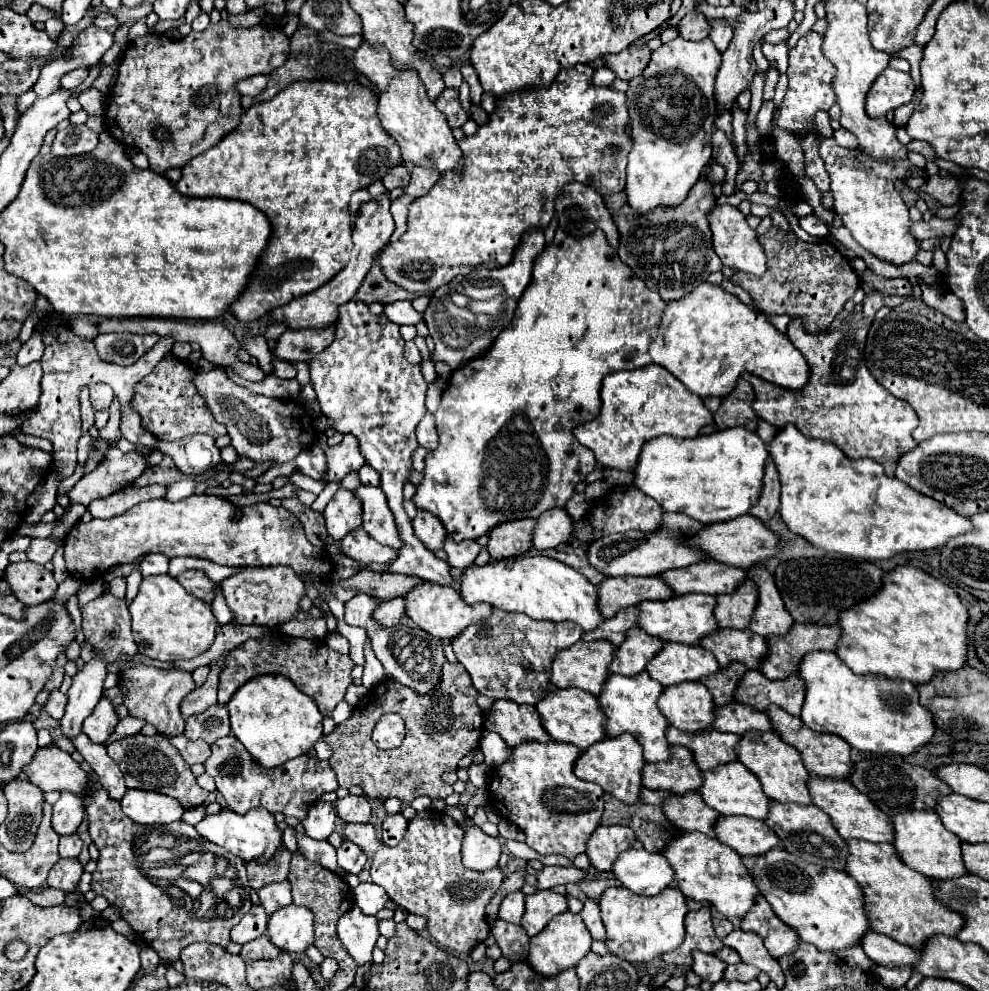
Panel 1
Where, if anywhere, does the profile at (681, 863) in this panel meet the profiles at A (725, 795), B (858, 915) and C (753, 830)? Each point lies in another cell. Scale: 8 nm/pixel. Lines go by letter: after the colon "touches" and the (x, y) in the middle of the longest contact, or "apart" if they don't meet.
A: apart
B: touches (751, 876)
C: touches (729, 846)

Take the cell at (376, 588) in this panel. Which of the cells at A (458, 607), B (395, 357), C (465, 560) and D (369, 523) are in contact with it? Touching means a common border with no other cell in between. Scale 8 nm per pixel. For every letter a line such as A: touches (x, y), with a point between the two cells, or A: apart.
A: touches (412, 588)
B: touches (406, 574)
C: apart
D: apart

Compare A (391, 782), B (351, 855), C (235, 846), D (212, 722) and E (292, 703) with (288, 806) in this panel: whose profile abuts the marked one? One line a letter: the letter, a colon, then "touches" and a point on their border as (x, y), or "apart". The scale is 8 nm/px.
A: touches (334, 771)
B: apart
C: touches (249, 810)
D: touches (220, 738)
E: touches (258, 762)

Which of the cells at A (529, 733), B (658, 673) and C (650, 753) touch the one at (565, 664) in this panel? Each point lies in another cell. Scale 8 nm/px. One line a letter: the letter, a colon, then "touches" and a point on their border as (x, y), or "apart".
A: apart
B: apart
C: touches (604, 684)

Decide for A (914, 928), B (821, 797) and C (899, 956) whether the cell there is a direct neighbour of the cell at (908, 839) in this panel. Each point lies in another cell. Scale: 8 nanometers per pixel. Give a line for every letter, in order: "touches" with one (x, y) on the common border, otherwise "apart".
A: touches (909, 866)
B: touches (894, 829)
C: apart

